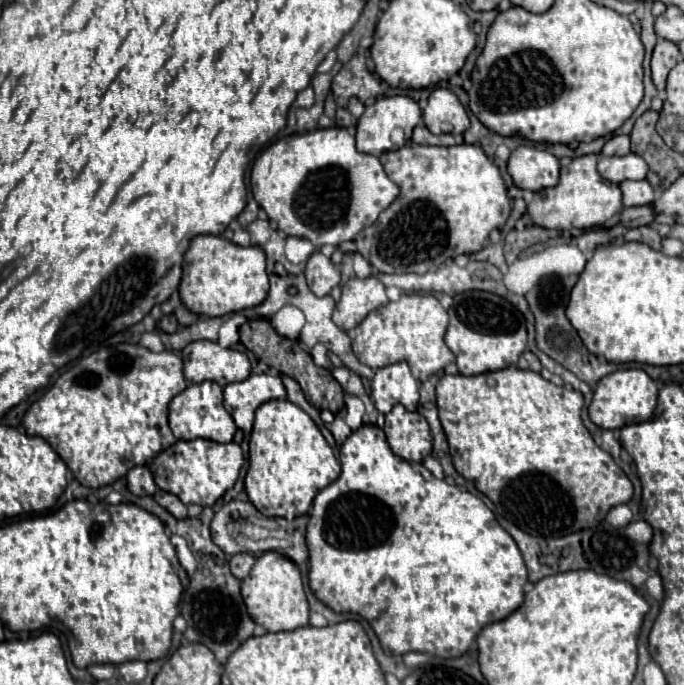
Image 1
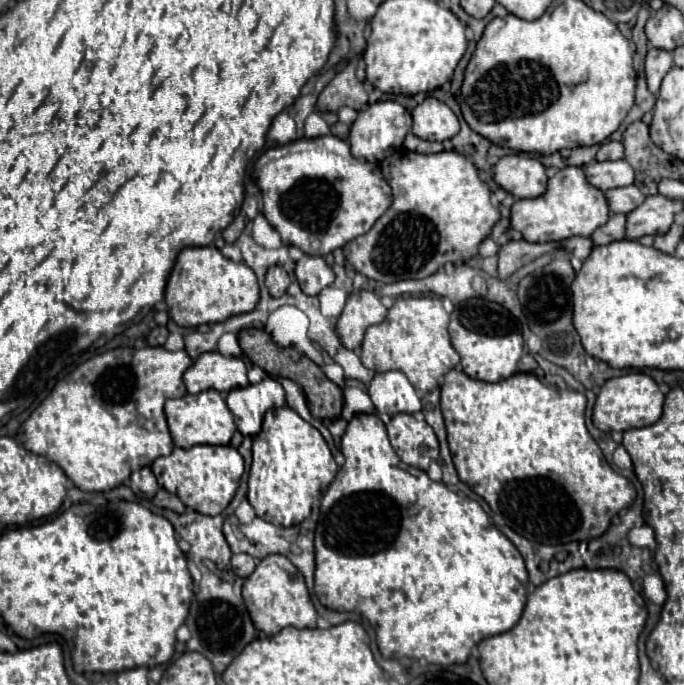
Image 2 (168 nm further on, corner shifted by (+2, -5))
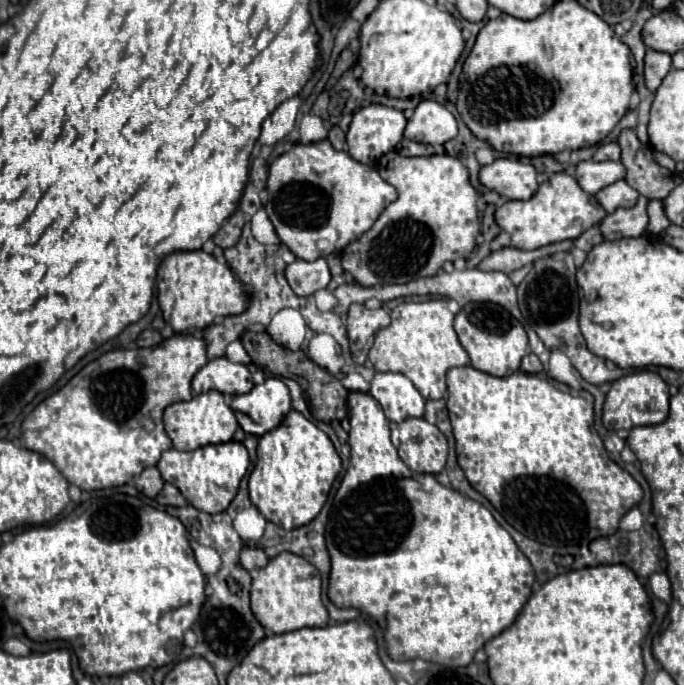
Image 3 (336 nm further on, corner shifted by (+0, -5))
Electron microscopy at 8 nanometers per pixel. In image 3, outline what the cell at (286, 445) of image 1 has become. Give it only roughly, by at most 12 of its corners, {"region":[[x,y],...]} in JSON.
{"region":[[300,412],[259,439],[250,500],[294,530],[318,516],[342,460]]}

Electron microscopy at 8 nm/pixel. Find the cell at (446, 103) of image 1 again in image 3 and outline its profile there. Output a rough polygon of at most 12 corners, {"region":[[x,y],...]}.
{"region":[[424,100],[404,136],[446,144],[458,134],[456,118],[438,102]]}

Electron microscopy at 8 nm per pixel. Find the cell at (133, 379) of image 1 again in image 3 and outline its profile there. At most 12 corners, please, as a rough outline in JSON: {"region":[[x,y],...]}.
{"region":[[184,334],[86,364],[22,422],[80,490],[172,448],[208,362]]}

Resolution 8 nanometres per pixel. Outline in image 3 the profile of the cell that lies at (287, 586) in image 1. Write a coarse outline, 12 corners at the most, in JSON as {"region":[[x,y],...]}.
{"region":[[280,552],[252,580],[274,634],[326,626],[318,570]]}

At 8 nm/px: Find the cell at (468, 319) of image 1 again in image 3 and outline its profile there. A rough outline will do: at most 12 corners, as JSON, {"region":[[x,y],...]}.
{"region":[[498,304],[462,306],[454,328],[470,366],[510,376],[526,330]]}

